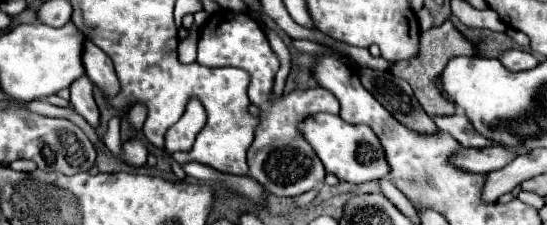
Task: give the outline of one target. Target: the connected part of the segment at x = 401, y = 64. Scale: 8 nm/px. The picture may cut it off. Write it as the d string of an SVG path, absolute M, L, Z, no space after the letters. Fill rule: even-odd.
M445 22L445 24L441 24L439 28L431 28L431 30L423 32L423 34L421 34L421 52L419 52L419 56L413 58L413 60L397 60L397 62L393 62L393 64L391 64L391 72L411 84L411 88L413 88L413 92L415 92L415 98L419 100L419 104L423 106L423 110L425 110L431 118L435 118L435 116L451 116L451 114L455 114L455 106L453 106L447 98L443 98L443 96L439 94L439 90L435 88L433 80L443 72L445 64L447 64L453 56L465 56L465 54L467 54L467 56L469 56L469 54L475 54L475 48L471 46L471 42L467 42L467 40L457 32L457 28L455 28L451 22Z

